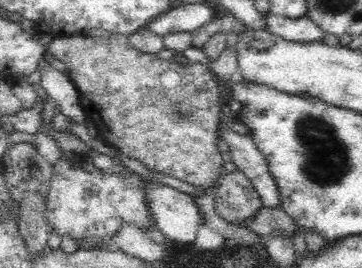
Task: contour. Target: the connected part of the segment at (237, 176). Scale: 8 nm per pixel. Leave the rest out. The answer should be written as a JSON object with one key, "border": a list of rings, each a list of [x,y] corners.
{"border":[[[241,170],[224,173],[215,192],[217,212],[235,225],[244,226],[263,207],[253,182]]]}

